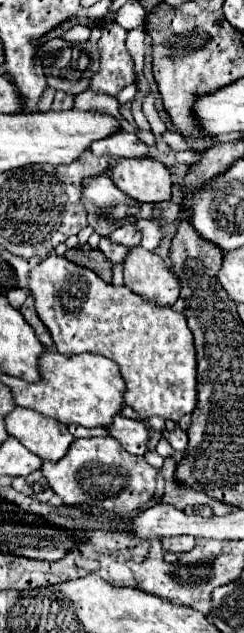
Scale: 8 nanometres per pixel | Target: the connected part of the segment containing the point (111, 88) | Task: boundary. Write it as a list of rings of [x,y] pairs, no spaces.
[[[115,22],[103,28],[103,36],[99,40],[101,68],[91,80],[89,90],[117,96],[121,88],[135,82],[135,72],[133,72],[135,64],[127,54],[125,38],[127,38],[127,30],[123,30]]]

